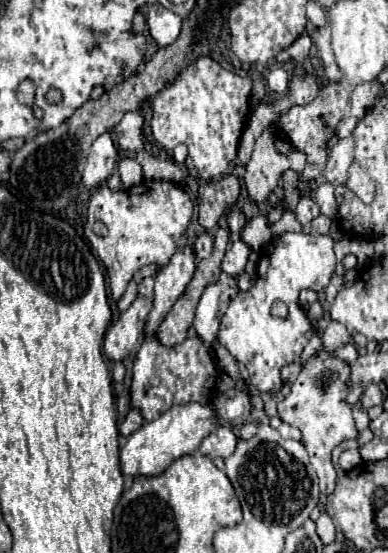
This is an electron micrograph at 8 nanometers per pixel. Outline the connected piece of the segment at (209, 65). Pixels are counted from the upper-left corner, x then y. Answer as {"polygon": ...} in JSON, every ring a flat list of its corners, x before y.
{"polygon":[[199,58,153,98,153,136,169,150,177,144,185,144,199,176,203,180,217,178,227,172,229,164,237,157,239,138,249,116,249,92,249,78,223,70,211,58]]}

